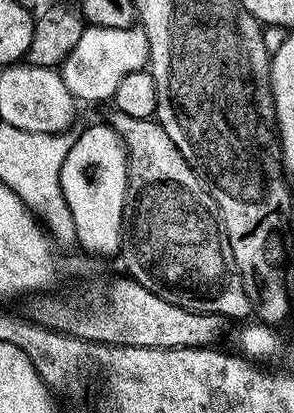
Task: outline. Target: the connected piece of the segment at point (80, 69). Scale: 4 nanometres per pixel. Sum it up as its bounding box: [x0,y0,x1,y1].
[60,25,150,102]

